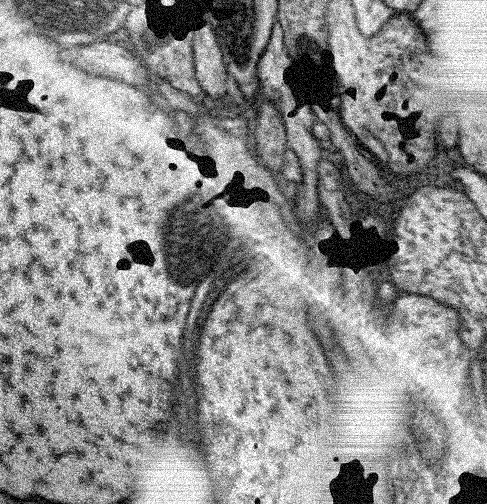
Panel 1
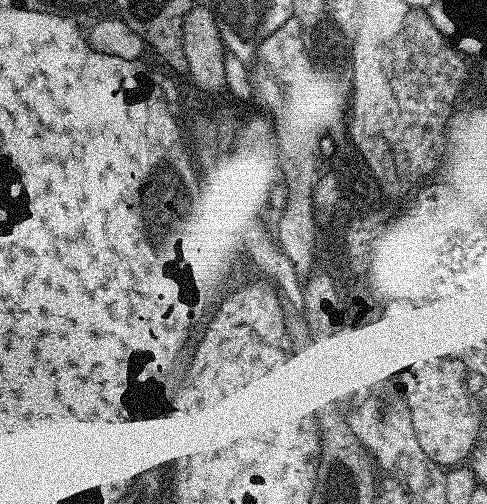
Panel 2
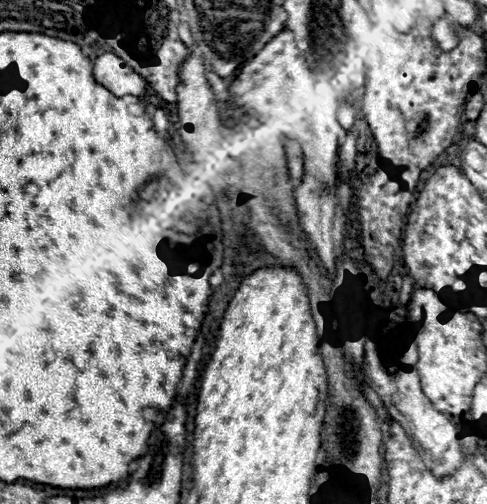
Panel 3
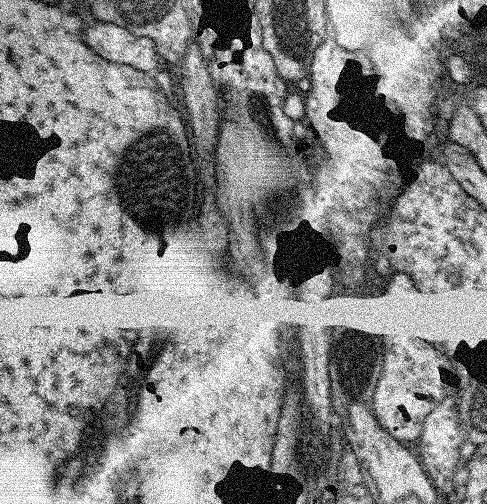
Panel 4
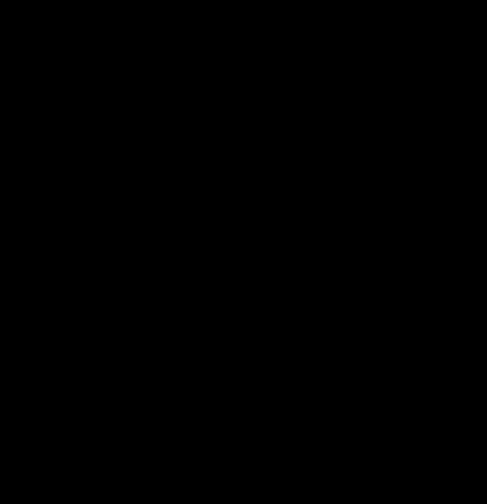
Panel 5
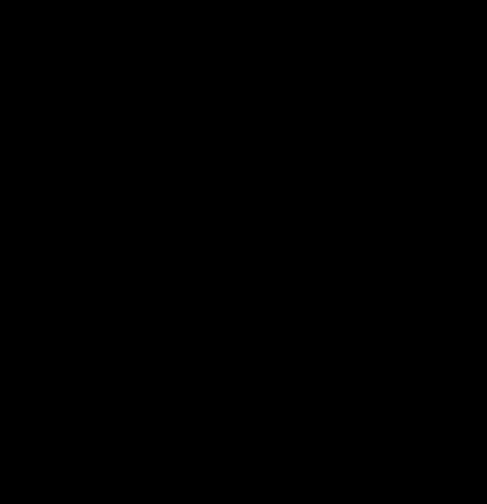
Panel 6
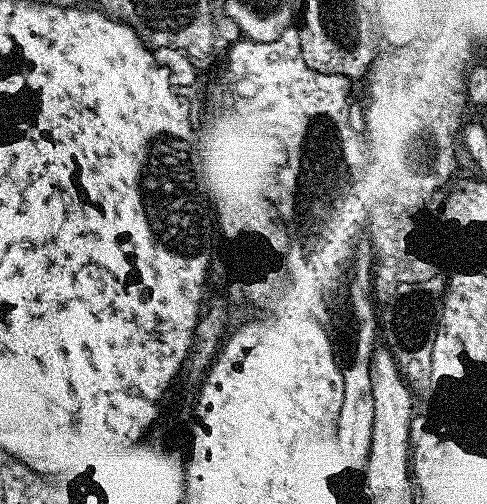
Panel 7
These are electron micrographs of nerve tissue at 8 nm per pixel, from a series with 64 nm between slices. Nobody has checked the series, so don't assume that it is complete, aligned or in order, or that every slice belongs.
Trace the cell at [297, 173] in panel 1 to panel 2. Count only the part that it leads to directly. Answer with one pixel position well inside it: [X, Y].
[278, 189]

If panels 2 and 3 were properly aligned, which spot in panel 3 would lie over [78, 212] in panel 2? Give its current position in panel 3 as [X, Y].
[67, 223]

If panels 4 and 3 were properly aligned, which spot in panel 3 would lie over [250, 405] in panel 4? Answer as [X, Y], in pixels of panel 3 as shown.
[291, 408]

